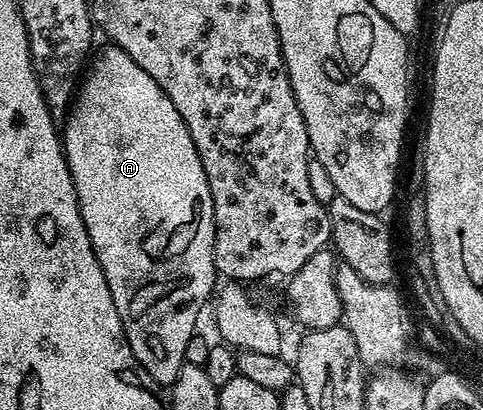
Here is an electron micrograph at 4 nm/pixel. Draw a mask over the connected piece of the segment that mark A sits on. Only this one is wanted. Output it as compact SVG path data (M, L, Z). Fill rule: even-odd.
M115 47L107 48L100 54L97 52L91 58L74 94L74 100L67 110L68 122L62 125L64 158L68 160L70 173L74 179L80 214L86 231L90 235L90 243L94 247L98 263L106 275L110 295L114 295L114 307L118 307L118 315L124 323L124 334L130 343L130 351L134 351L134 359L138 359L140 366L152 376L153 382L157 386L170 387L178 379L178 371L182 371L182 367L186 363L184 360L186 343L190 343L190 339L197 336L196 320L200 317L200 308L207 303L211 293L213 296L218 285L216 256L214 255L214 235L216 234L214 203L210 195L206 171L202 167L202 159L194 147L194 139L190 139L190 131L186 127L186 123L182 119L182 115L178 115L178 111L166 95L166 91L162 91L162 87L158 87L158 83L154 83L154 79L150 79L150 75L146 75L146 71L142 71L142 67L138 67L138 63L126 51Z

